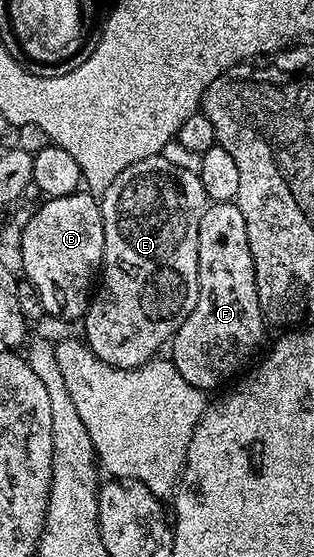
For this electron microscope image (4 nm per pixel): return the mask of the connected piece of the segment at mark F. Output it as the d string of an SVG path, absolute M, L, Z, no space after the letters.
M217 201L208 204L201 215L201 227L197 231L197 307L181 323L169 342L169 360L181 371L181 377L193 387L210 391L223 385L255 352L263 341L265 318L257 299L257 283L253 255L249 251L249 235L245 231L245 215L241 215L234 201Z

